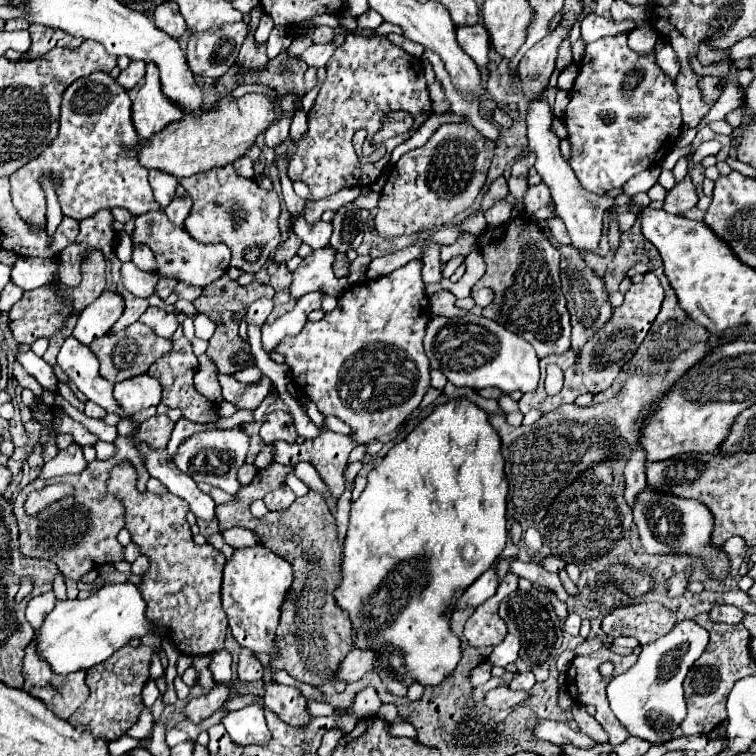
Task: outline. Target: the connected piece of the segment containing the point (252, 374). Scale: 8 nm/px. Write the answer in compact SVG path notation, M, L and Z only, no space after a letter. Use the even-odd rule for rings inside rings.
M251 366L236 372L233 377L244 384L250 384L259 381L262 377L262 372L256 366Z

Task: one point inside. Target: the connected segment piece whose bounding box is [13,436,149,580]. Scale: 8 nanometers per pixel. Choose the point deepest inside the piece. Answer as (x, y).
(79, 534)

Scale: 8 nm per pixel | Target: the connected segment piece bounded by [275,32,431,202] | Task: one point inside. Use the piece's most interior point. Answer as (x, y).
(351, 97)

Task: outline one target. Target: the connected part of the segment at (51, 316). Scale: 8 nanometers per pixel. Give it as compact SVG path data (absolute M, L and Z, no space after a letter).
M41 286L25 292L9 312L9 328L19 344L33 344L37 338L51 338L65 322L67 308L57 300L55 288Z

